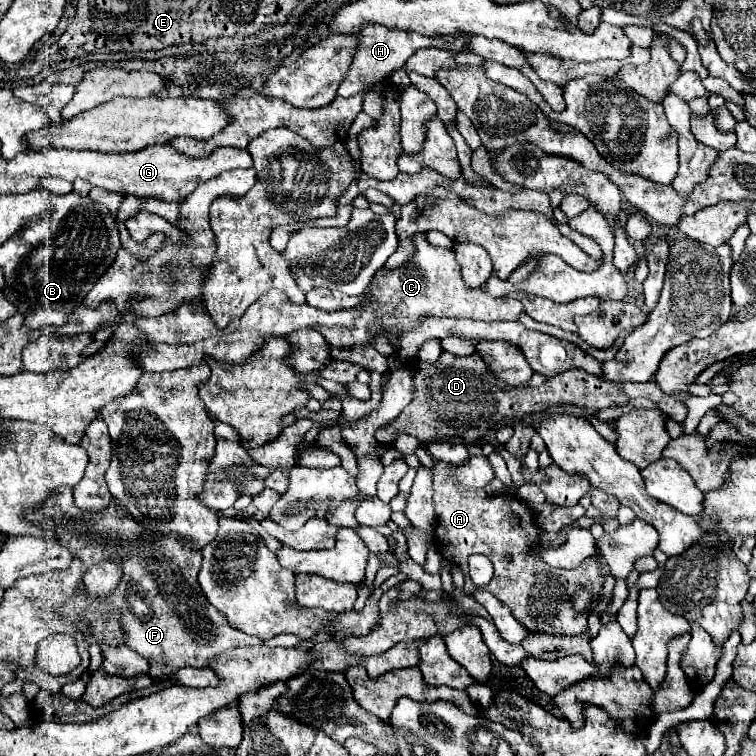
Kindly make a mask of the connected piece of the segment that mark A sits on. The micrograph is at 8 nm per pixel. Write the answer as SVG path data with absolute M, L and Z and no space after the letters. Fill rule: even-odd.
M435 463L433 467L433 503L435 503L435 513L437 513L437 527L435 527L435 537L433 543L437 547L437 551L441 553L441 557L445 557L447 561L455 563L461 567L463 575L465 575L465 589L471 591L471 579L467 573L467 559L473 553L481 553L485 555L493 567L495 567L495 575L491 579L491 583L487 583L487 591L493 593L503 605L507 605L513 613L513 617L531 633L551 633L551 635L579 635L583 631L587 631L587 613L589 607L585 607L583 611L575 609L575 595L579 593L581 585L583 589L587 589L587 593L591 595L591 601L597 601L599 591L603 587L603 579L599 575L599 565L595 561L595 557L587 557L579 567L575 569L559 569L559 567L551 567L545 561L541 561L541 557L537 555L537 549L543 547L541 543L541 529L537 525L537 517L533 513L533 509L519 497L509 497L509 495L487 495L483 489L479 491L467 491L457 487L449 475L447 475L447 467L449 463ZM505 557L511 557L511 561L507 563Z

